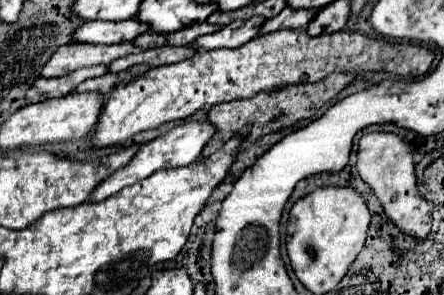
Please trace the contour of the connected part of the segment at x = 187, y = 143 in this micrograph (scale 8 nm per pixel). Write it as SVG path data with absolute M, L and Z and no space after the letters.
M188 121L188 123L184 123L184 125L178 125L178 127L170 129L170 131L164 133L164 135L156 137L154 141L144 143L144 145L140 147L140 151L134 155L134 159L132 159L126 167L122 167L122 169L118 169L116 173L112 173L108 179L104 179L104 181L92 191L90 201L94 201L94 203L96 203L96 201L104 201L104 199L108 199L110 195L114 195L116 191L120 191L122 187L132 185L132 183L136 183L136 181L142 181L142 179L150 177L154 171L158 171L158 169L162 169L162 167L182 167L182 165L188 165L188 163L198 161L204 145L210 141L210 137L214 135L214 131L216 131L216 129L214 129L214 125L212 125L210 121Z

